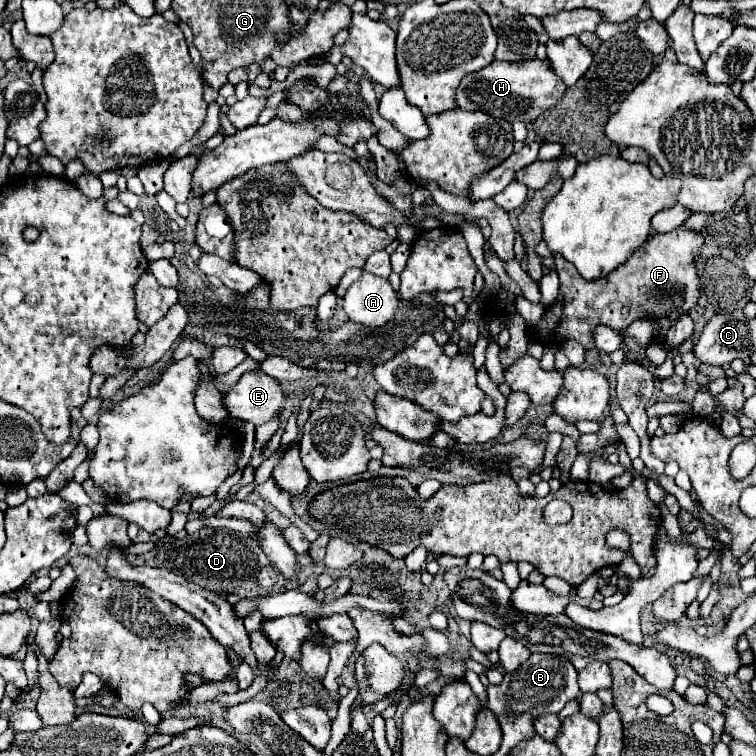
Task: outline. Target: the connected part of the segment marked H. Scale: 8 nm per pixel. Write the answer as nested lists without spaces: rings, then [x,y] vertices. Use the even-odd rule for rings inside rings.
[[[535,57],[519,63],[493,61],[485,69],[467,73],[467,77],[463,77],[457,89],[457,105],[465,111],[483,111],[509,123],[523,121],[529,125],[535,121],[535,117],[539,117],[539,113],[555,105],[555,101],[559,101],[565,91],[567,85],[561,77],[557,77],[555,69],[551,69],[551,61],[547,59]]]

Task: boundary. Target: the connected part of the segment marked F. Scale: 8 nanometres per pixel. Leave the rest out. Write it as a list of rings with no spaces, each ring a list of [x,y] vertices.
[[[677,227],[671,233],[653,235],[643,249],[631,255],[627,265],[619,265],[615,273],[599,281],[587,281],[579,277],[579,271],[567,263],[561,255],[555,255],[555,265],[559,271],[561,291],[555,307],[545,309],[539,325],[533,327],[533,335],[539,343],[555,343],[557,339],[575,339],[585,349],[593,347],[593,329],[603,323],[611,329],[625,329],[635,319],[677,319],[685,313],[695,315],[695,303],[699,301],[699,279],[693,259],[699,255],[703,239],[695,231]]]

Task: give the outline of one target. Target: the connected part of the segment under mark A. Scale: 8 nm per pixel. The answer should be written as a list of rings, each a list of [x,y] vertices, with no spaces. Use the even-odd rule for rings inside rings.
[[[363,271],[363,277],[359,277],[343,297],[343,309],[345,309],[347,317],[351,321],[357,321],[357,323],[363,323],[369,327],[385,325],[395,315],[397,307],[399,307],[399,297],[397,297],[397,291],[391,287],[389,279],[367,273],[367,271]]]

